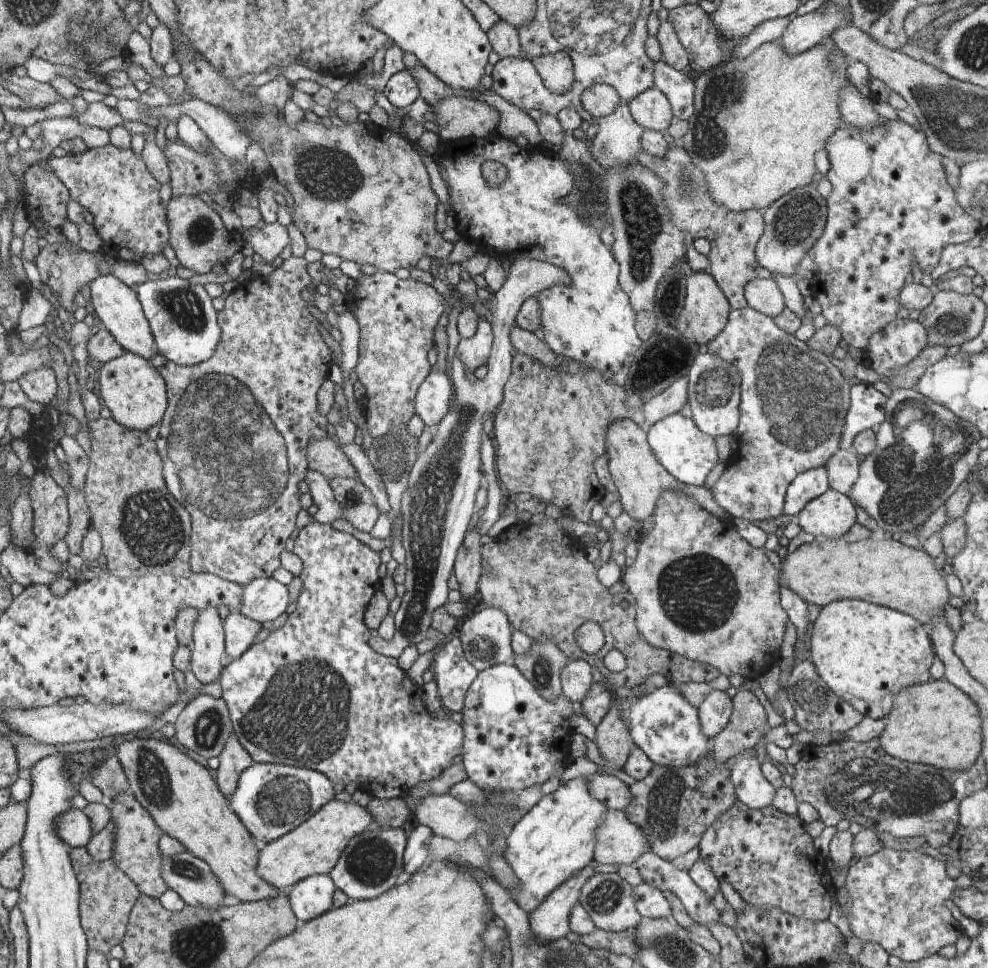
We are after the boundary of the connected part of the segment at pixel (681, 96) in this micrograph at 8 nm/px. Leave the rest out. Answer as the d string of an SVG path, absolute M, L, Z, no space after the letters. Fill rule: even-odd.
M660 60L655 66L655 87L672 103L674 120L686 122L695 109L695 82L684 71Z

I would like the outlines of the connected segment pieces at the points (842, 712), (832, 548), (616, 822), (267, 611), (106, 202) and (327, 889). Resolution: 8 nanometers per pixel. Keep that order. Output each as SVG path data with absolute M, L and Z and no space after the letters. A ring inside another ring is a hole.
M806 658L791 670L787 682L787 696L795 710L795 720L802 729L828 730L828 732L845 732L854 728L864 717L858 709L839 697L817 673L810 658Z
M818 535L811 543L800 545L782 561L781 581L792 587L808 603L819 607L842 599L860 599L899 610L917 621L934 623L945 616L948 600L952 596L946 587L945 572L934 566L935 559L924 549L910 547L896 539L873 540L871 537L849 543L842 537L829 539Z
M608 810L605 822L595 833L597 846L594 850L594 860L600 864L632 865L646 851L650 851L649 840L645 830L632 822L624 811Z
M273 576L249 582L243 590L241 613L261 623L276 620L291 604L288 585Z
M108 144L95 149L87 149L78 155L67 154L61 158L51 155L47 163L68 188L71 200L84 206L94 216L95 229L103 240L101 248L104 254L114 257L116 260L140 262L147 254L162 252L160 248L168 243L169 222L166 222L166 210L158 196L160 184L154 178L150 178L141 155L136 156L131 148L121 149Z
M312 875L305 878L304 881L298 882L297 885L288 889L291 906L294 914L297 915L297 920L306 922L328 912L333 906L333 894L337 889L336 883L330 875Z

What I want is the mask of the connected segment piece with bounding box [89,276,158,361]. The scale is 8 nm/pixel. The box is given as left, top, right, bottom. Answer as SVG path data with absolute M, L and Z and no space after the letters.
M102 276L90 282L91 302L95 308L98 318L101 320L110 334L116 339L116 342L125 350L135 355L141 355L146 360L151 360L157 352L157 344L154 344L150 325L142 312L142 306L136 298L136 292L133 287L122 282L118 277Z

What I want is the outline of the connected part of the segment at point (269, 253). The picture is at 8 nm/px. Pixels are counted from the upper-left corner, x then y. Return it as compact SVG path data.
M261 223L250 230L247 242L264 262L272 262L290 244L288 229L280 223Z

